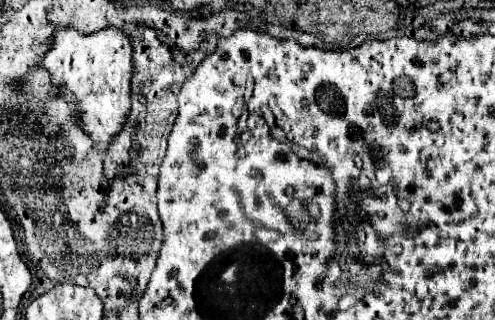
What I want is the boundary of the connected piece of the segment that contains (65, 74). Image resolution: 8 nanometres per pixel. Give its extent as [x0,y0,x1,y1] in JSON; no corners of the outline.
[42,29,132,149]

